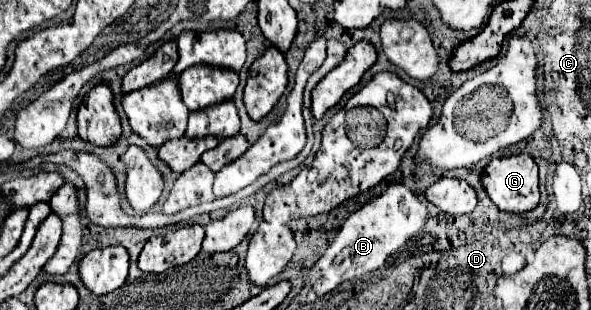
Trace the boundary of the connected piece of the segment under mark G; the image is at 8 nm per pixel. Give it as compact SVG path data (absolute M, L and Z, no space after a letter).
M529 154L491 160L491 164L485 168L481 180L483 180L483 186L485 186L487 194L489 194L489 198L503 212L521 214L521 212L529 212L529 210L537 208L537 204L539 204L537 164L535 164L535 160Z

